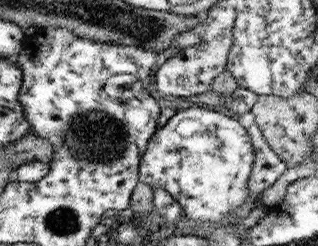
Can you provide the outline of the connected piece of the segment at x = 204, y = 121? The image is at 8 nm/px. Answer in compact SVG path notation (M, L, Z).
M194 106L194 108L178 108L175 115L172 115L164 126L160 127L160 130L151 137L148 150L143 154L142 164L139 165L139 182L145 183L153 190L161 188L170 193L170 196L176 200L176 202L183 208L183 216L187 218L187 222L200 223L202 225L216 226L225 224L228 220L228 216L232 216L232 212L246 204L248 202L248 177L252 172L252 165L254 164L256 146L249 134L248 130L244 126L240 125L237 121L237 117L226 116L216 110L206 110L206 106Z

